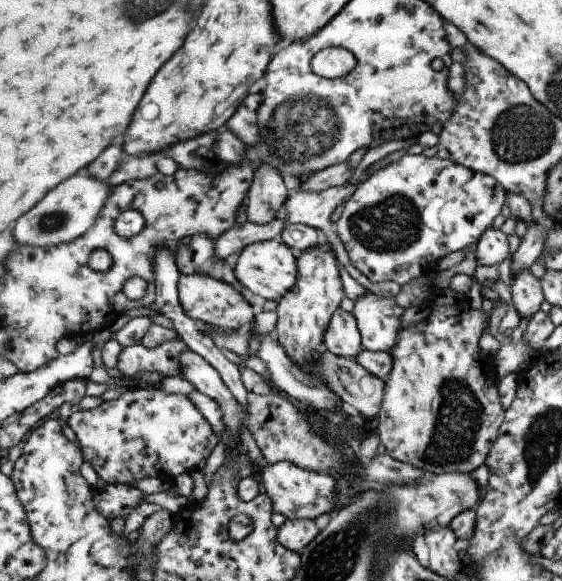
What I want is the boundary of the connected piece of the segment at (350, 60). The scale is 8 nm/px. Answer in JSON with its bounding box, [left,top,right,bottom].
[312,47,357,79]

